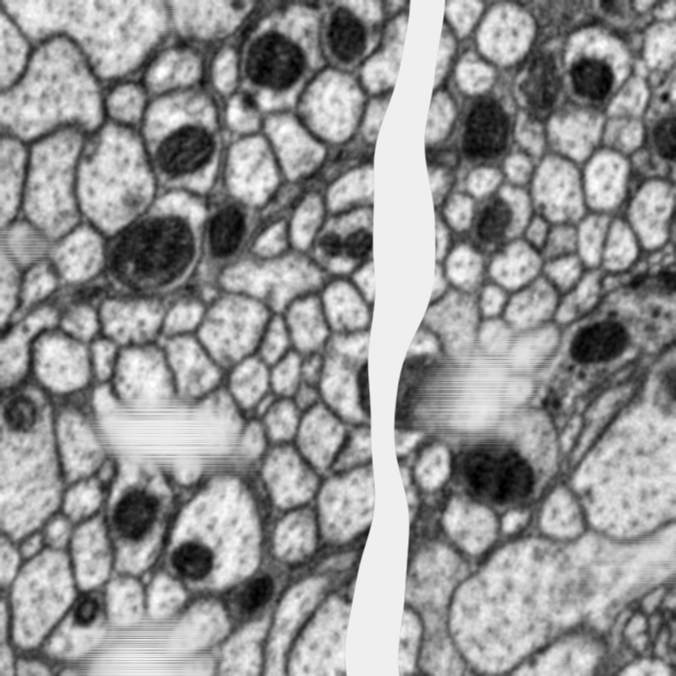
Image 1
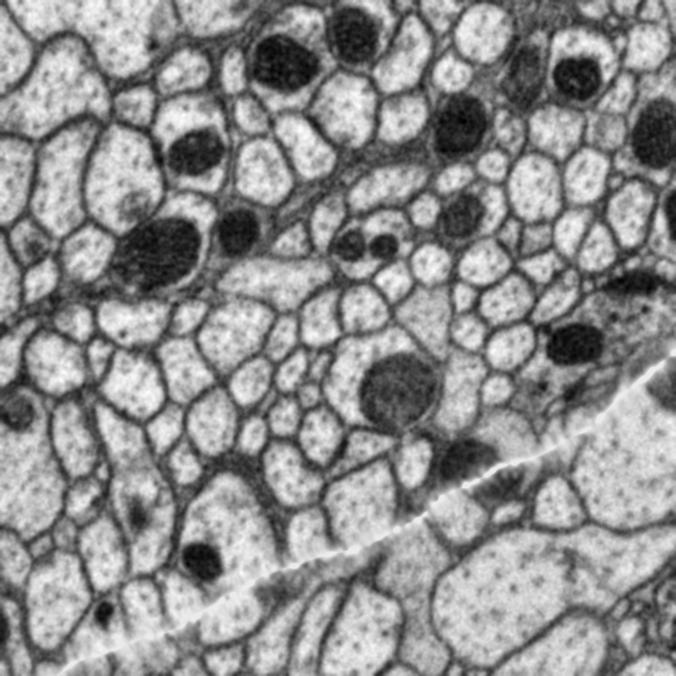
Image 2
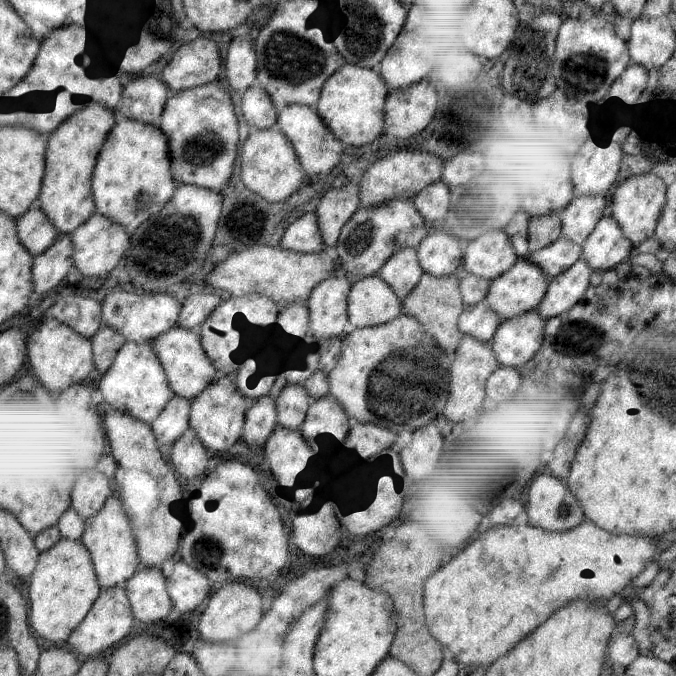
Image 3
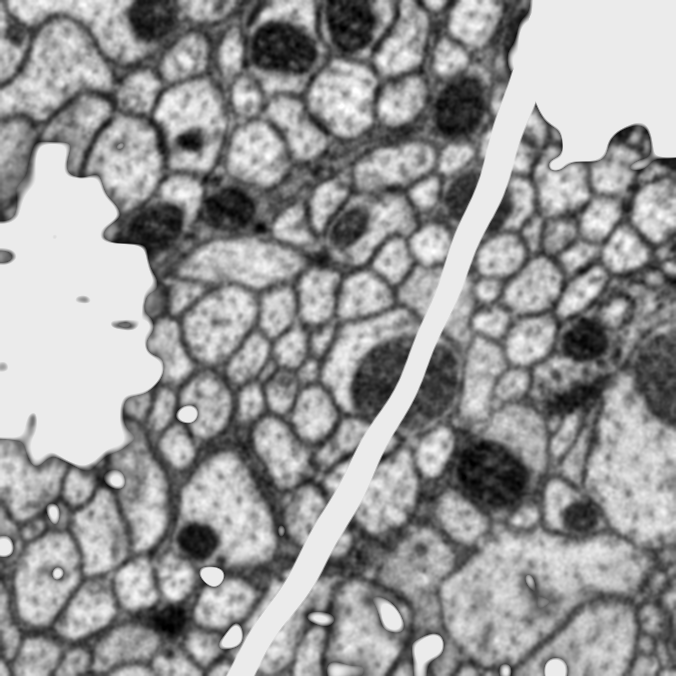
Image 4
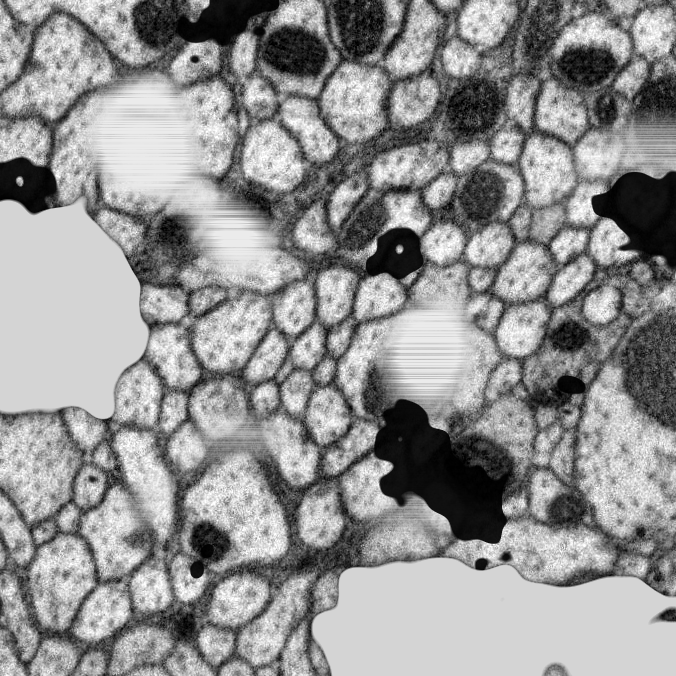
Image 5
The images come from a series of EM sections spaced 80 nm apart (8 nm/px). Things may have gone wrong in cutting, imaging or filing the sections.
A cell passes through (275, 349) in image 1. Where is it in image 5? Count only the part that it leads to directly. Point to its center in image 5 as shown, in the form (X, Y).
(294, 308)

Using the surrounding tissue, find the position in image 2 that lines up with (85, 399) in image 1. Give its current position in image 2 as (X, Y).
(81, 403)

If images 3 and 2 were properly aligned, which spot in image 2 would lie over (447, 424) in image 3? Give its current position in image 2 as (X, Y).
(440, 428)

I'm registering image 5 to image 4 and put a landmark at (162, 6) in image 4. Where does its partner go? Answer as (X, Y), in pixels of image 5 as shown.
(171, 10)

